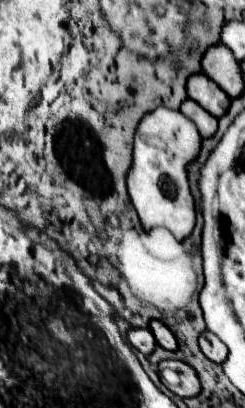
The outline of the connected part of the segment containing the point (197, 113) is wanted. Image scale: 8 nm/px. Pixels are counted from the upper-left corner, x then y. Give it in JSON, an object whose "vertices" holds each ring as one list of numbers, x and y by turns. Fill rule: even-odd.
{"vertices":[[186,98,182,102,180,112,184,112,184,116,188,116,196,124,196,128,198,128,202,138,210,138,218,128,218,120,212,114,208,114,202,106,198,106,194,100,190,100,190,98]]}

